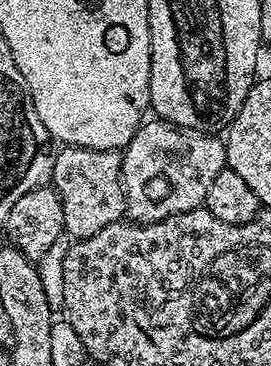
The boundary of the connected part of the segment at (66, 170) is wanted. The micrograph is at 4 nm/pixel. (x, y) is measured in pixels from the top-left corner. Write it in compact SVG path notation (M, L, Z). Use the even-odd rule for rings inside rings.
M70 146L56 151L50 183L61 198L63 230L72 241L89 238L97 234L97 230L105 230L105 226L124 219L127 203L123 193L122 165L123 157L119 152Z

